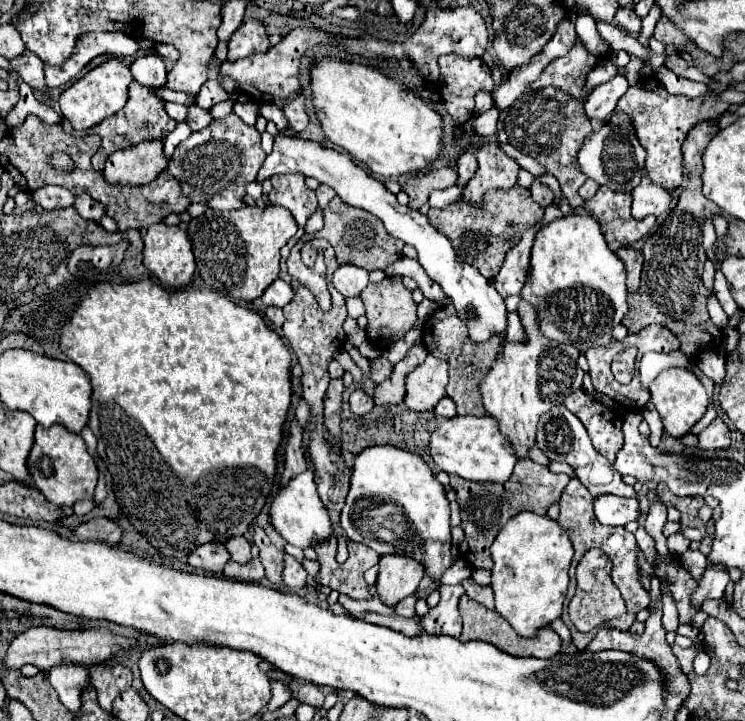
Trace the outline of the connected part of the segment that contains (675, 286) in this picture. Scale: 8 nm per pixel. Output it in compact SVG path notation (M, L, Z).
M699 123L687 135L683 143L683 165L689 171L689 183L681 193L675 209L669 211L667 219L659 225L659 229L645 237L645 243L641 247L643 253L641 283L637 293L627 293L629 311L621 321L621 325L625 325L629 333L639 333L643 327L651 323L663 325L673 335L679 337L681 351L693 357L699 353L703 345L717 347L723 341L721 329L713 325L707 313L707 299L711 297L711 293L703 287L701 281L703 263L707 259L701 235L703 219L719 211L713 203L709 203L701 195L701 171L703 171L701 155L705 153L707 143L717 131L719 131L717 123Z

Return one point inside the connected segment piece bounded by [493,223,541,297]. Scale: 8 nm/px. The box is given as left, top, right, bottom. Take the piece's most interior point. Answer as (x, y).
(510, 280)

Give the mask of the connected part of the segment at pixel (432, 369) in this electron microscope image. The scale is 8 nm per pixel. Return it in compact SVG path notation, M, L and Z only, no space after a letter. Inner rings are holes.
M427 355L427 359L405 377L405 405L411 411L431 411L441 397L449 381L449 363Z

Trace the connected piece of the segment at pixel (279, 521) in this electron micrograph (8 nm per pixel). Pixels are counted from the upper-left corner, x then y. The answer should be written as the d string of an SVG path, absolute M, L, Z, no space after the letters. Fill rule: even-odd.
M309 467L305 473L295 475L279 493L273 497L269 507L269 521L273 529L291 545L297 545L301 549L311 547L319 541L325 541L331 537L331 521L329 515L317 495L317 487L313 483L313 469Z

